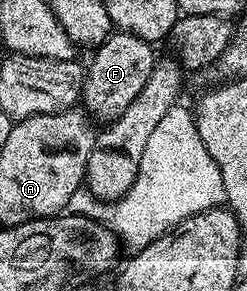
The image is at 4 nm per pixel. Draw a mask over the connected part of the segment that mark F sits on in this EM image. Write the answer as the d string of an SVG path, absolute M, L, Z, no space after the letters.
M124 32L110 33L109 38L102 46L92 51L93 59L85 70L85 80L81 88L80 101L84 109L94 119L108 124L120 116L127 106L143 92L143 84L151 80L151 72L157 65L158 55L153 55L154 43L139 40L139 36Z

